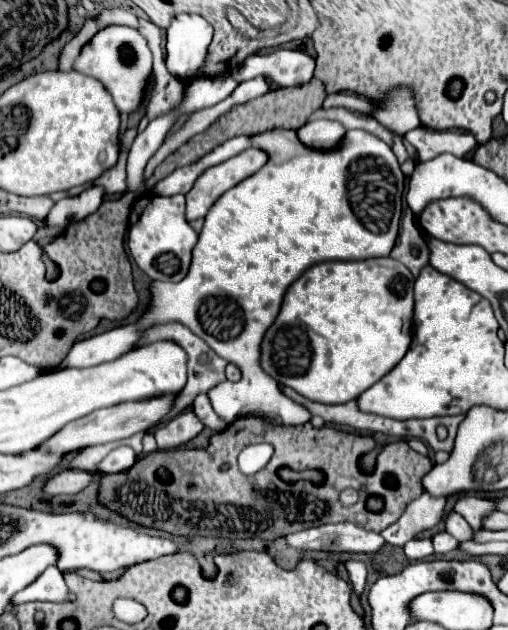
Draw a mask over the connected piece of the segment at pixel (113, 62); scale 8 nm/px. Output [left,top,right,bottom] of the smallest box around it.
[75,26,151,114]

